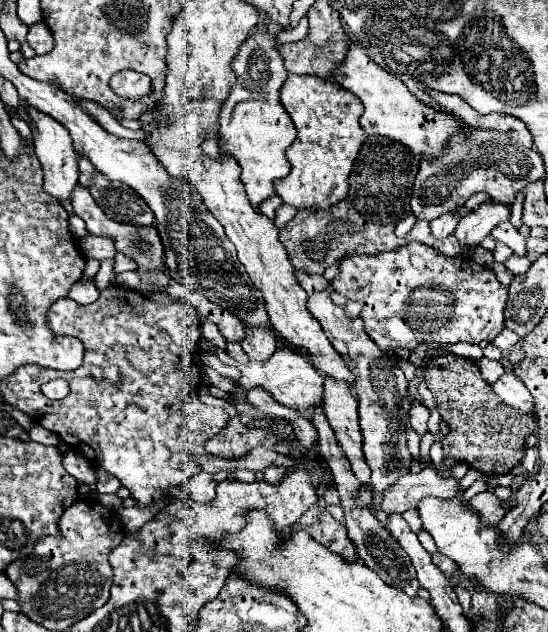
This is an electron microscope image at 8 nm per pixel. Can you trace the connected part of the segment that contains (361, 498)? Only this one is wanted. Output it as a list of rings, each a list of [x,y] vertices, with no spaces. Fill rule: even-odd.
[[[366,483],[366,485],[360,487],[358,497],[356,497],[356,505],[358,507],[368,507],[368,509],[374,509],[376,507],[374,505],[374,499],[372,499],[372,485],[370,483]]]

